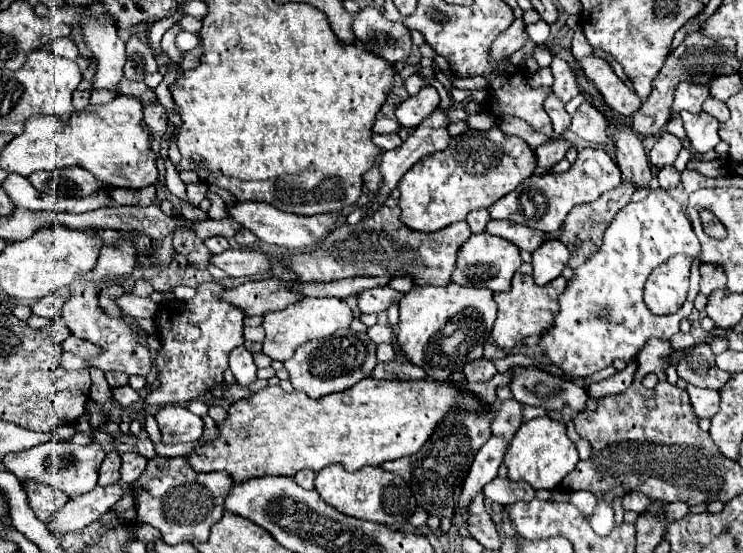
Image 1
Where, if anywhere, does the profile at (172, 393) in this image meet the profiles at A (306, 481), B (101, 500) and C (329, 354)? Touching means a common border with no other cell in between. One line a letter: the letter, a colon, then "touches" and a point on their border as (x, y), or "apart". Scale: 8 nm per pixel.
A: apart
B: apart
C: apart

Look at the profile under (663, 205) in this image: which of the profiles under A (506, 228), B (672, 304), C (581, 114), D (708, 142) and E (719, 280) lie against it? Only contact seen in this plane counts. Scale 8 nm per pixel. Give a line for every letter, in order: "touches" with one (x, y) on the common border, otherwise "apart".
A: apart
B: touches (687, 290)
C: apart
D: apart
E: touches (700, 277)

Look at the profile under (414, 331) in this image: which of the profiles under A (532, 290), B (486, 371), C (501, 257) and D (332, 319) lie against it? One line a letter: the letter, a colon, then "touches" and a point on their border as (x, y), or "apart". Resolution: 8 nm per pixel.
A: touches (495, 317)
B: touches (467, 363)
C: touches (474, 285)
D: apart

